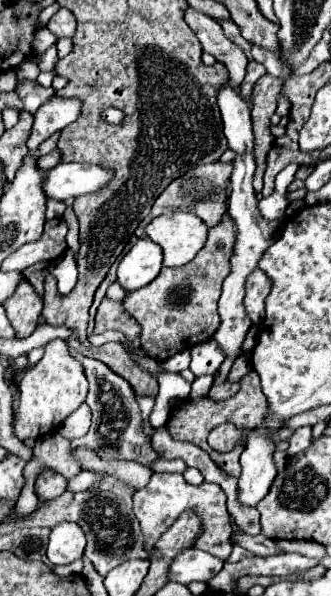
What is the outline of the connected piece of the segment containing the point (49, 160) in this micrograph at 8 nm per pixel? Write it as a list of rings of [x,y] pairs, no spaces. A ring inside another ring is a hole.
[[[54,150],[54,152],[50,152],[50,154],[46,154],[46,156],[40,156],[38,158],[38,170],[50,170],[50,168],[54,168],[56,164],[60,162],[60,154],[58,154],[58,150]]]

